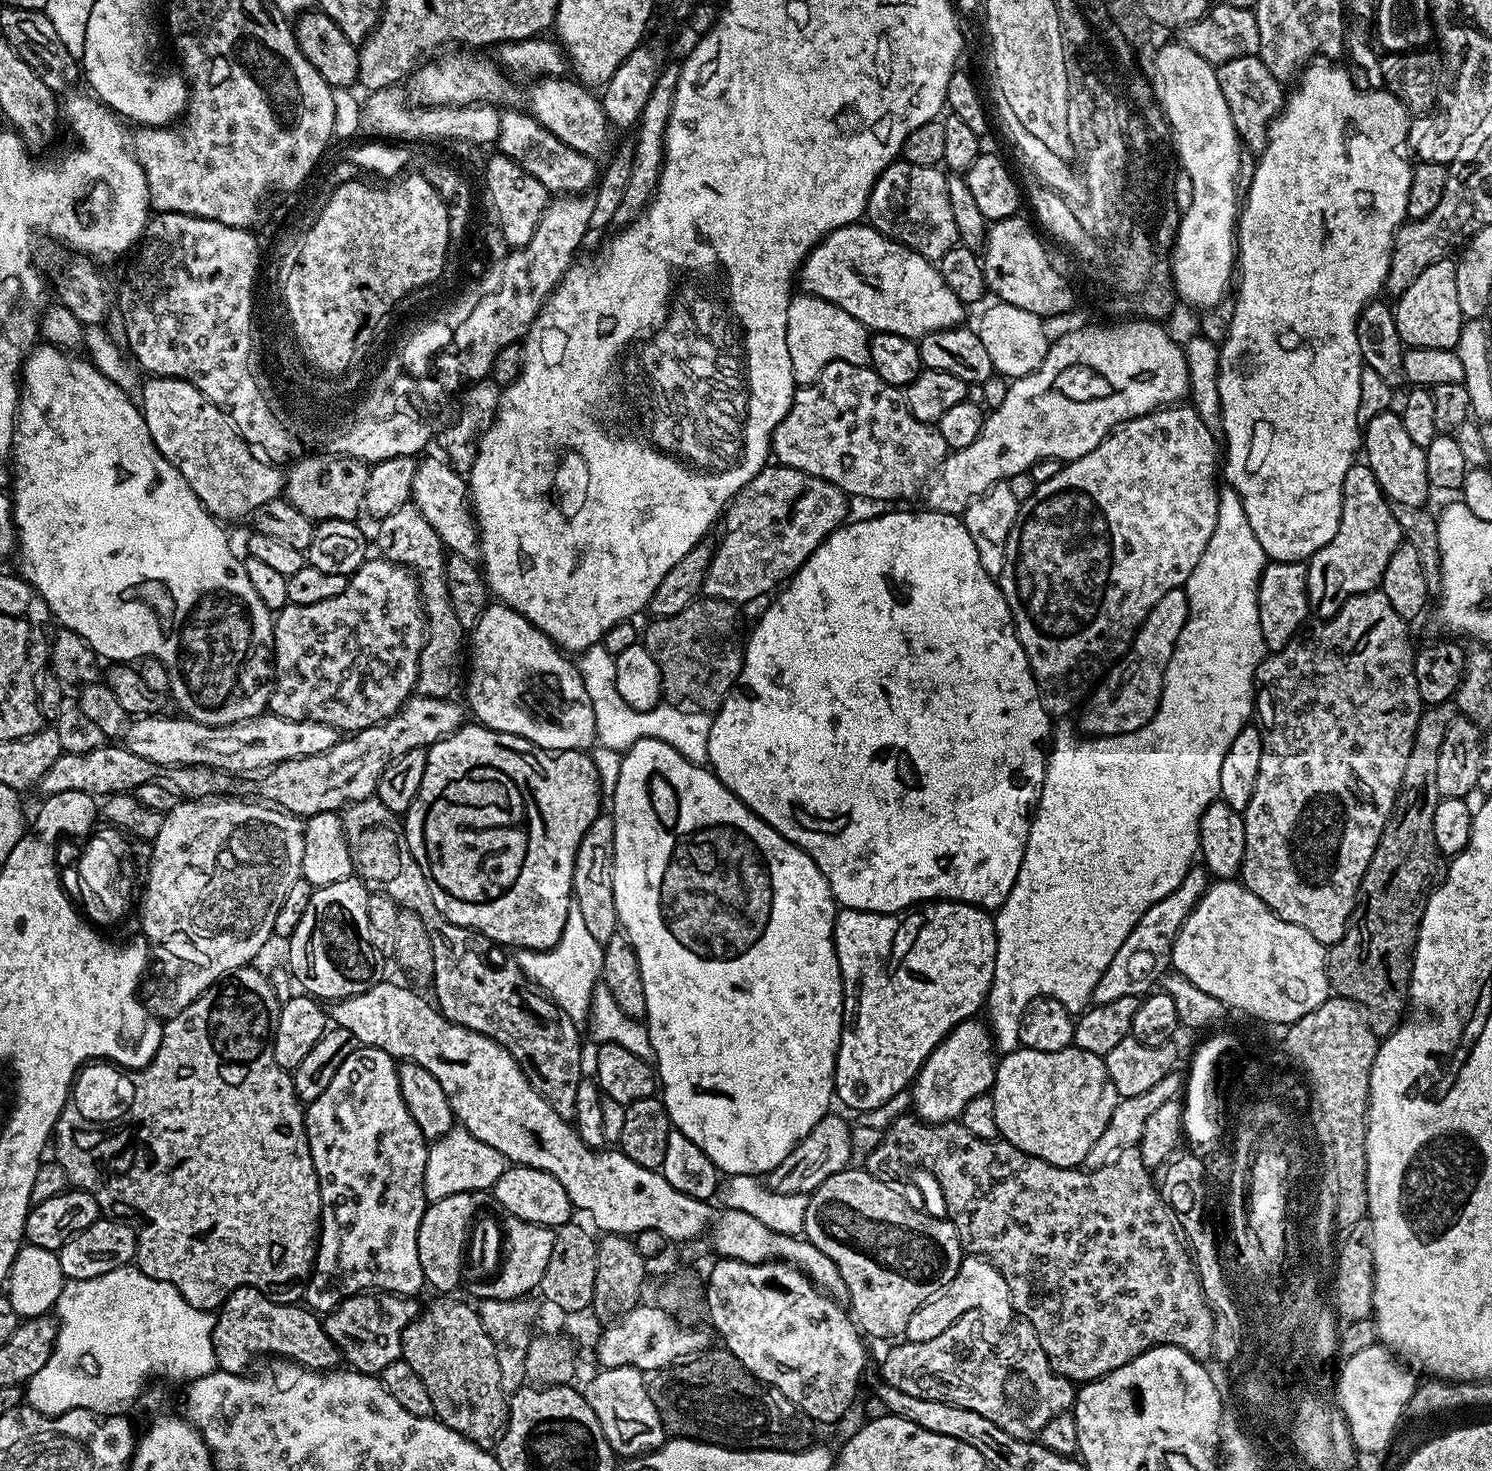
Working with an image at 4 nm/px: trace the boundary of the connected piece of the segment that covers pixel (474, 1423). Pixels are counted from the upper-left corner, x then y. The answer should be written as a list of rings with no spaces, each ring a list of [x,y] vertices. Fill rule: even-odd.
[[[436,1298],[423,1305],[416,1319],[406,1326],[402,1334],[402,1359],[410,1362],[410,1366],[422,1378],[426,1390],[430,1390],[430,1402],[435,1419],[441,1420],[450,1430],[462,1434],[479,1448],[495,1449],[497,1437],[504,1431],[508,1423],[508,1402],[510,1396],[504,1392],[501,1371],[498,1370],[498,1354],[496,1345],[482,1324],[475,1307],[463,1304],[456,1298]]]

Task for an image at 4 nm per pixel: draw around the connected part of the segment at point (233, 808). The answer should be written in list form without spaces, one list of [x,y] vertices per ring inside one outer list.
[[[240,798],[185,799],[178,802],[164,813],[162,830],[158,830],[156,839],[151,841],[152,861],[148,864],[148,877],[144,880],[144,897],[140,900],[140,928],[144,931],[141,933],[143,939],[148,941],[151,955],[155,959],[157,956],[164,963],[164,972],[169,976],[169,980],[164,984],[164,992],[168,996],[156,994],[148,1000],[151,1009],[161,1017],[176,1015],[186,1006],[190,1006],[190,1002],[197,1000],[216,981],[224,979],[238,968],[251,965],[255,961],[252,959],[267,946],[268,939],[273,939],[274,918],[278,918],[278,906],[282,906],[282,898],[286,898],[290,886],[294,886],[294,882],[301,879],[305,821],[299,816],[264,802],[251,804],[248,800],[236,799]]]

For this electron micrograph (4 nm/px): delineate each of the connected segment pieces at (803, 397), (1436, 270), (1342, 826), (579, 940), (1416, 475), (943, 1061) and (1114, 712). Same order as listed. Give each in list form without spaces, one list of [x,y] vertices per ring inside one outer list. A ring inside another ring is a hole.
[[[844,361],[830,362],[821,370],[812,384],[797,387],[795,394],[792,396],[790,410],[782,418],[782,422],[778,422],[778,426],[774,430],[770,449],[771,455],[774,457],[777,465],[805,472],[814,478],[822,478],[826,482],[830,482],[834,486],[841,488],[849,497],[855,498],[855,496],[861,496],[864,500],[904,500],[907,496],[914,495],[920,487],[921,491],[925,487],[929,477],[939,469],[942,461],[948,457],[949,451],[950,449],[946,446],[939,427],[918,422],[918,418],[914,418],[910,414],[910,410],[904,401],[904,393],[897,385],[888,384],[870,366],[852,365],[850,362]]]
[[[1445,258],[1426,266],[1414,282],[1395,301],[1394,315],[1398,334],[1408,348],[1455,349],[1466,319],[1458,306],[1456,265]]]
[[[1377,590],[1351,596],[1333,616],[1312,623],[1290,638],[1282,650],[1265,655],[1256,667],[1254,716],[1257,721],[1260,719],[1262,766],[1258,770],[1258,782],[1254,782],[1254,798],[1250,798],[1250,806],[1246,806],[1242,814],[1246,826],[1246,854],[1239,879],[1250,891],[1258,894],[1258,898],[1262,898],[1262,902],[1266,902],[1266,906],[1278,914],[1278,918],[1294,922],[1294,926],[1302,926],[1302,930],[1314,934],[1320,944],[1331,946],[1339,944],[1348,933],[1348,921],[1353,919],[1358,904],[1360,880],[1370,866],[1370,858],[1396,805],[1402,770],[1406,770],[1406,758],[1410,758],[1410,746],[1420,721],[1422,701],[1418,694],[1414,647],[1408,637],[1409,621],[1396,613],[1384,592]]]
[[[573,906],[568,912],[566,926],[562,930],[558,943],[543,952],[521,951],[518,968],[533,985],[536,983],[544,991],[541,993],[547,994],[569,1018],[584,1022],[588,1019],[592,992],[598,987],[600,980],[603,953],[602,945],[591,937],[590,930],[586,930],[586,922],[583,921],[582,914]]]
[[[1395,411],[1380,412],[1369,420],[1367,417],[1362,428],[1362,456],[1369,470],[1374,474],[1378,486],[1392,504],[1424,506],[1429,503],[1427,500],[1430,485],[1424,451],[1425,449],[1418,447],[1410,439],[1410,434],[1406,434],[1406,426],[1402,426]]]
[[[979,1019],[964,1020],[949,1032],[916,1073],[912,1092],[913,1111],[925,1123],[956,1120],[971,1098],[985,1095],[994,1084],[998,1056],[989,1027]]]
[[[1175,588],[1162,594],[1154,610],[1146,614],[1128,652],[1104,673],[1102,679],[1083,701],[1079,709],[1080,724],[1078,720],[1081,733],[1092,738],[1125,736],[1128,732],[1137,732],[1152,721],[1162,698],[1164,671],[1174,654],[1178,634],[1182,634],[1182,626],[1186,626],[1187,617],[1188,594],[1184,588]]]

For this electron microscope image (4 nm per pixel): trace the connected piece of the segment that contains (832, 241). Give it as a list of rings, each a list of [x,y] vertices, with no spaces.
[[[860,222],[829,232],[800,265],[798,284],[799,287],[800,284],[804,287],[801,289],[807,295],[816,296],[840,307],[873,333],[889,332],[919,338],[928,332],[957,327],[963,321],[960,319],[966,311],[965,303],[951,292],[940,276],[939,267],[933,261],[925,259],[896,240],[887,240],[881,232]]]

